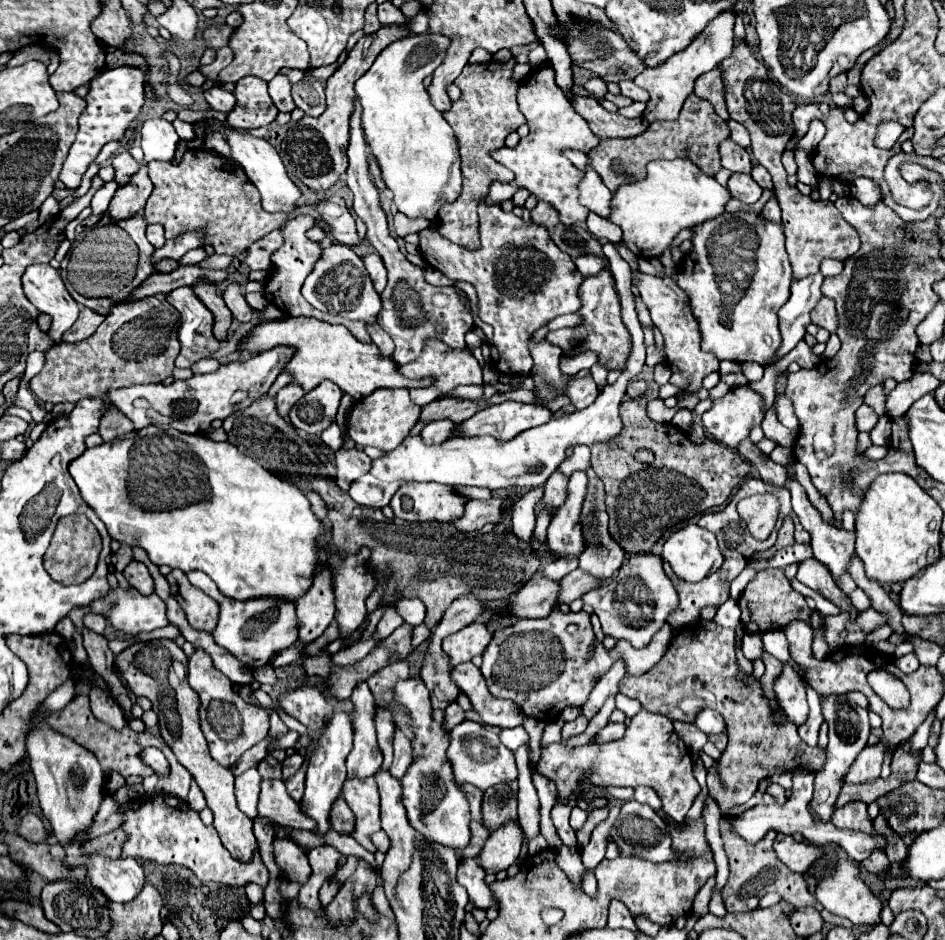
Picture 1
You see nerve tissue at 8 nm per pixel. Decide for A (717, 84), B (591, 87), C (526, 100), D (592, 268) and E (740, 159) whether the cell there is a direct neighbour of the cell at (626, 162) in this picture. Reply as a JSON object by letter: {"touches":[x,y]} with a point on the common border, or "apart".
{"A":{"touches":[711,105]},"B":"apart","C":{"touches":[595,146]},"D":"apart","E":{"touches":[719,150]}}

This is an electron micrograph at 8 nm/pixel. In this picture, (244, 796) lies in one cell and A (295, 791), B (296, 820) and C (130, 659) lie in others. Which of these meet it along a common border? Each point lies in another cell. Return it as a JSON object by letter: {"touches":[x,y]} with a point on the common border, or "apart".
{"A":"apart","B":{"touches":[258,796]},"C":{"touches":[236,802]}}

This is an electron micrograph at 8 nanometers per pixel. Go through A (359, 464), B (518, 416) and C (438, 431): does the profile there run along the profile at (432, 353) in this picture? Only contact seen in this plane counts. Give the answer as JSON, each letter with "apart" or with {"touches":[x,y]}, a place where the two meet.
{"A":"apart","B":"apart","C":"apart"}

